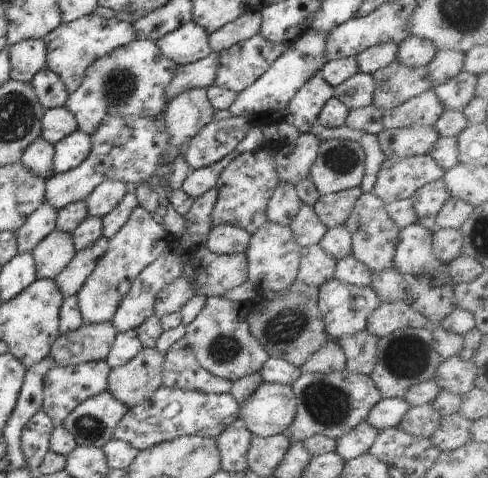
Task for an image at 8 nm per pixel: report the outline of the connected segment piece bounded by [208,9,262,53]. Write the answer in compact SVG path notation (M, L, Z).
M250 9L249 12L238 16L233 22L222 26L216 32L212 32L208 37L208 43L214 52L227 50L242 40L259 35L261 24L262 14L259 10Z

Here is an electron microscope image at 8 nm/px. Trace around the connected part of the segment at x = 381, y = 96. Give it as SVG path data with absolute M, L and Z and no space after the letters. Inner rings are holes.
M398 61L377 70L372 78L376 83L373 105L381 111L396 108L433 88L426 67L408 68Z

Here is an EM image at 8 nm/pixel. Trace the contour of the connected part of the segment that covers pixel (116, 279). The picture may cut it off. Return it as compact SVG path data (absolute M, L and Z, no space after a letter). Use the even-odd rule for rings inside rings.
M140 206L130 214L128 222L109 239L106 254L97 262L96 268L88 276L84 286L80 288L76 298L82 322L85 324L100 324L111 322L116 314L121 300L125 297L133 282L147 266L150 266L166 250L168 233L162 228L158 218L151 215Z

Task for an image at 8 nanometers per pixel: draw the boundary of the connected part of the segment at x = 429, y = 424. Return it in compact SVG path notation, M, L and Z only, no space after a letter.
M432 405L410 407L400 422L400 430L414 438L431 437L438 428L441 416Z

